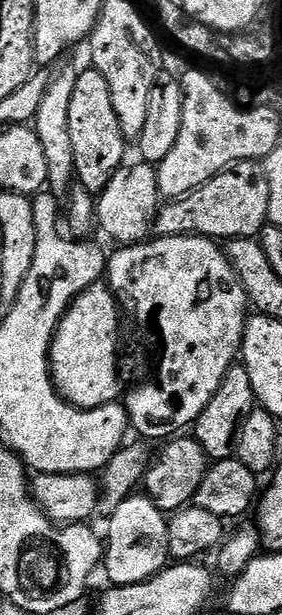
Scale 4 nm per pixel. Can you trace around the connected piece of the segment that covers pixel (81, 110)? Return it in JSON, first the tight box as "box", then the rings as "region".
{"box":[71,69,126,193],"region":[[[92,69],[82,70],[75,81],[75,94],[71,97],[71,150],[75,153],[75,179],[80,186],[92,193],[107,189],[111,177],[126,162],[123,129],[119,129],[119,117],[115,117],[115,105],[111,105],[111,89],[103,81],[103,73]]]}

